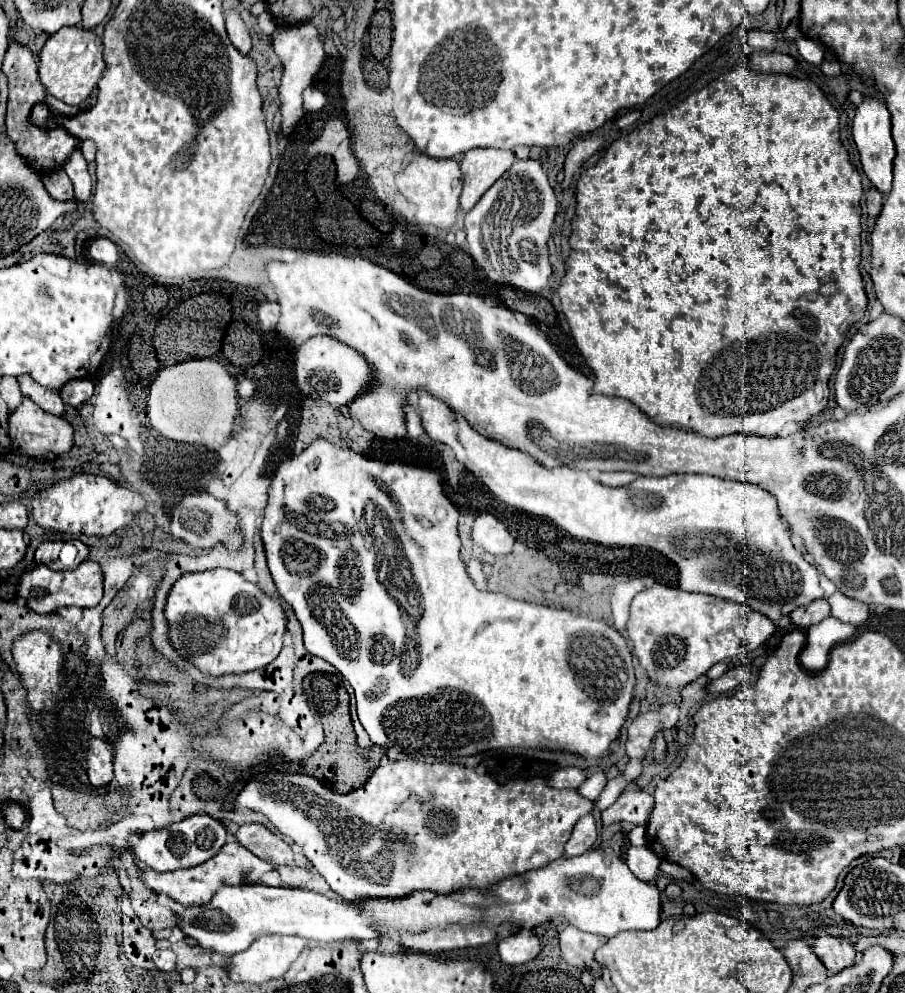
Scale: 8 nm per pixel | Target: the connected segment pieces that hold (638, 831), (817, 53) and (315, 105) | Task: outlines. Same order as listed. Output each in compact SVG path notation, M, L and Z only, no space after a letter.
M634 827L628 833L628 841L630 841L630 845L636 845L636 847L646 845L646 827Z
M798 37L796 47L798 47L798 53L804 61L808 61L812 65L820 65L824 61L824 47L820 43L806 39L806 37Z
M310 85L310 87L304 91L304 111L308 111L308 113L320 111L320 109L324 107L324 103L326 103L326 95L324 95L322 91L318 91L316 87Z

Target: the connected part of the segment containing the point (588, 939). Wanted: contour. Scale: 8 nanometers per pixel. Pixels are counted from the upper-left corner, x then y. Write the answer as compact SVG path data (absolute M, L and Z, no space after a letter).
M566 925L560 931L560 951L566 963L588 969L594 963L594 951L604 943L602 935L582 933L574 925Z

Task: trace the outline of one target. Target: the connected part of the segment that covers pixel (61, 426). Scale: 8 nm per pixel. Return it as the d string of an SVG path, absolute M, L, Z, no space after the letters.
M22 399L22 405L10 415L8 437L16 441L16 447L18 447L18 451L22 455L26 455L30 459L36 459L36 461L56 459L56 457L68 453L72 449L72 445L74 445L74 429L72 429L72 425L64 417L48 415L36 403L32 403L30 399Z

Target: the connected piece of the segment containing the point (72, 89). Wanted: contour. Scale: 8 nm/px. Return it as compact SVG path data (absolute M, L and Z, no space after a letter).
M70 27L58 31L56 35L50 35L40 51L38 75L42 85L46 87L46 93L68 105L80 105L82 101L86 101L98 79L102 77L102 71L102 41L92 31L84 31L82 27Z

